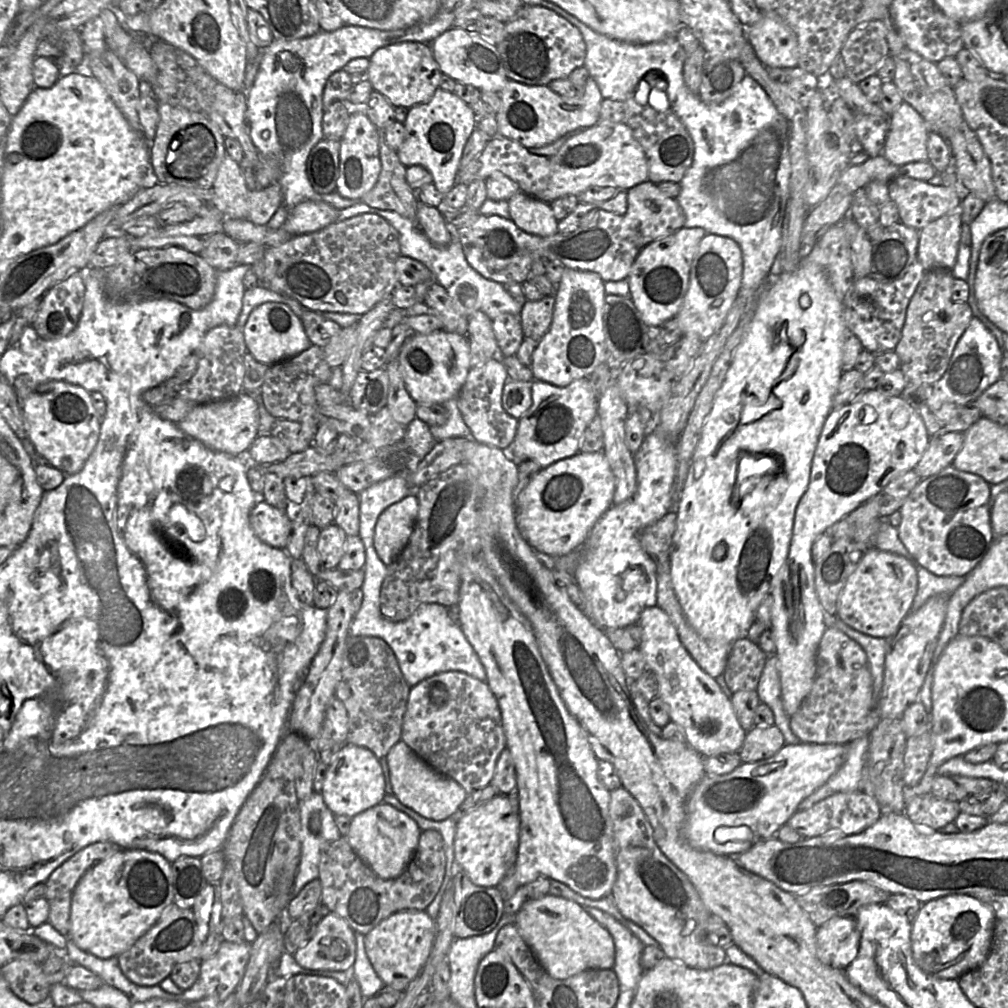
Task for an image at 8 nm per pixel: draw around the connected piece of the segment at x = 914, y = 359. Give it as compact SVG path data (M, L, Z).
M949 270L927 271L910 300L902 335L894 349L900 361L899 369L910 385L932 386L943 376L958 340L973 317L968 302L952 299L954 279Z

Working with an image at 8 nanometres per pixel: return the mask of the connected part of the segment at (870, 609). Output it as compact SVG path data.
M876 547L868 549L842 588L837 616L850 627L873 637L891 638L911 612L917 593L917 567L910 559Z

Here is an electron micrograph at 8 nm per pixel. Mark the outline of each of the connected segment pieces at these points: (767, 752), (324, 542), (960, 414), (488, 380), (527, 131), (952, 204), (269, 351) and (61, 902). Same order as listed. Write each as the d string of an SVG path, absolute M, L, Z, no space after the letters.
M755 726L747 732L739 755L742 762L757 762L772 757L785 744L777 726Z
M334 523L321 529L317 549L322 569L338 568L345 552L346 539L344 530Z
M918 401L916 408L930 437L947 432L964 433L982 417L975 401L963 405L943 403L938 409L928 407L925 401Z
M493 358L471 368L457 397L458 409L470 430L471 438L478 443L502 450L507 450L511 445L518 428L518 419L510 416L502 407L501 396L508 380L508 374L501 359Z
M592 77L587 78L583 87L584 90L581 96L565 97L552 91L548 85L528 85L508 79L503 89L499 92L501 108L496 114L497 136L515 140L530 149L548 145L577 128L595 125L599 121L600 106L603 98L597 83Z
M897 176L888 183L889 198L898 208L900 223L921 230L930 222L960 208L962 200L954 188L934 186L928 182L905 176Z
M266 302L257 306L250 314L244 329L247 351L259 362L273 365L297 356L313 344L304 330L301 318L283 303Z
M96 842L77 852L49 876L45 898L49 903L48 923L68 936L73 891L81 877L96 863L122 850L112 842Z

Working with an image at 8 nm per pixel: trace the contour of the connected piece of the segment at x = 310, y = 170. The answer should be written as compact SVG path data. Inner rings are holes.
M322 139L310 151L306 163L308 180L317 193L336 190L340 166L340 141Z

